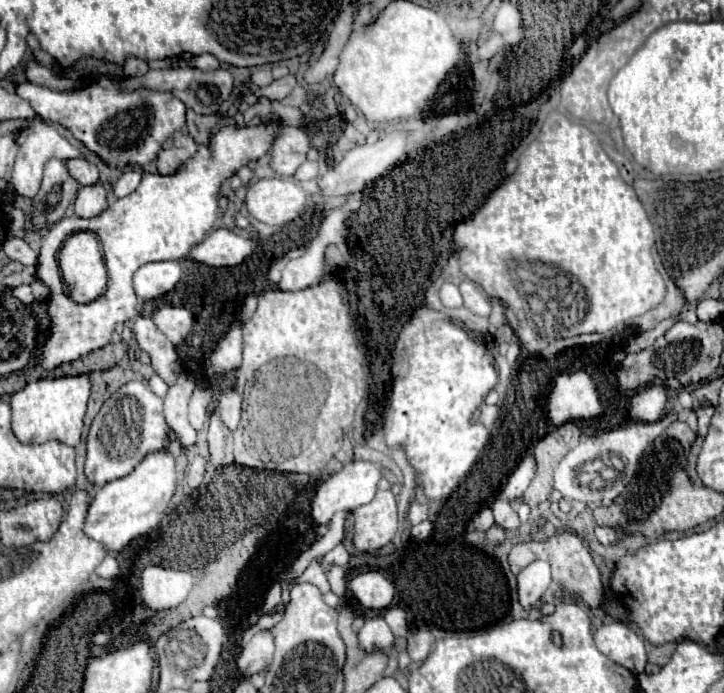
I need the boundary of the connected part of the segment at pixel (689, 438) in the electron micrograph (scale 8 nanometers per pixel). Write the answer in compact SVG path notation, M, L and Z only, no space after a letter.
M674 421L674 423L666 429L666 435L678 439L686 449L690 449L692 443L696 441L696 433L694 433L684 421Z

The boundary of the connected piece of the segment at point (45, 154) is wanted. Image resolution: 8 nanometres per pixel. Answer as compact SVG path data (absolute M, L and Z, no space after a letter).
M32 117L32 119L26 119L26 125L20 127L18 131L18 137L16 137L16 145L18 145L18 155L16 155L16 163L14 163L14 169L12 169L12 185L14 185L14 191L32 199L36 195L36 189L40 187L40 181L42 181L42 171L44 171L44 165L48 159L73 159L84 158L84 154L73 147L52 125L44 123L40 117Z

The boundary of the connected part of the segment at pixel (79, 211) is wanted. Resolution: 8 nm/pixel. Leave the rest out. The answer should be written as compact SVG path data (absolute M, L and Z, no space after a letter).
M100 183L82 187L78 191L78 197L74 201L74 211L78 217L84 217L84 219L98 217L106 209L108 209L108 193Z

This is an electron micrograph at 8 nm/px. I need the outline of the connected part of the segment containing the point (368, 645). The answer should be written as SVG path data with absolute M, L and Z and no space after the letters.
M378 615L364 623L358 633L358 641L362 649L390 649L394 643L394 635L384 617Z

